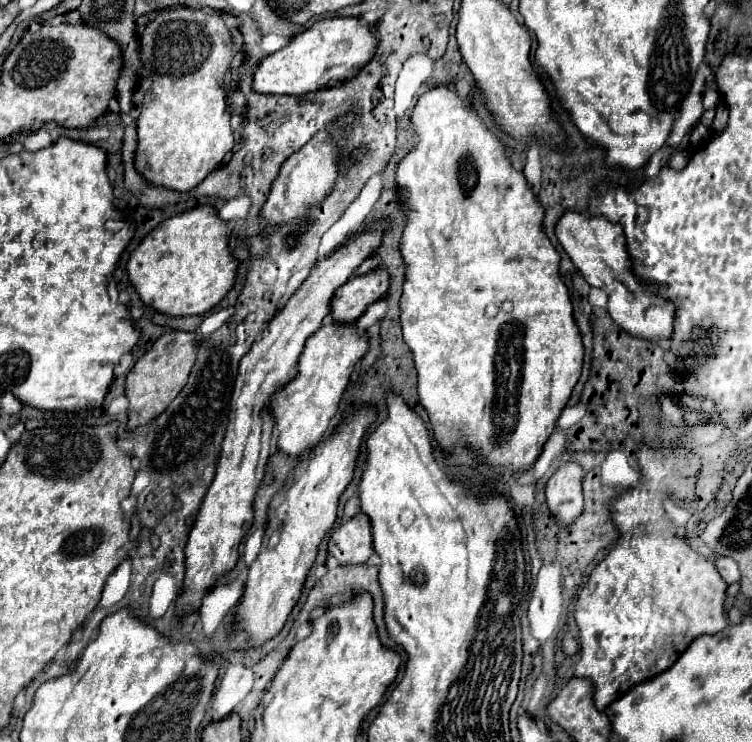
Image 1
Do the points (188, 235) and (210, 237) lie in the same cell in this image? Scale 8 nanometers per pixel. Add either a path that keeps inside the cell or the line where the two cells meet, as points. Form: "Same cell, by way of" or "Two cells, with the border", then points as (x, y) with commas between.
Same cell, by way of (187, 241), (191, 252)

